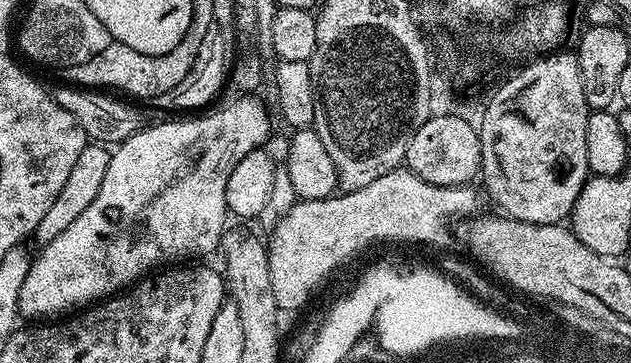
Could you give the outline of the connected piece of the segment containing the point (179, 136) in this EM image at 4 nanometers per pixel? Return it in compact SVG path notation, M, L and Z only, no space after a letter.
M240 94L232 103L227 103L224 107L219 107L216 111L208 110L206 113L196 114L196 119L171 119L168 123L155 123L144 126L143 130L133 133L123 143L118 144L111 151L109 170L105 172L105 181L101 181L101 189L97 197L93 197L93 205L65 229L58 237L53 237L53 241L42 244L43 251L31 260L31 268L25 277L25 285L21 285L21 295L19 297L19 313L24 320L39 321L42 315L47 317L67 317L80 309L86 309L102 300L110 299L111 296L120 294L140 279L152 274L153 269L162 268L164 265L179 265L184 261L195 261L198 255L207 255L211 250L218 248L222 241L225 228L228 226L229 212L225 201L225 185L229 185L229 173L237 169L237 165L249 153L260 150L264 146L263 142L267 139L267 134L271 131L271 119L267 116L269 107L262 98L254 94Z

